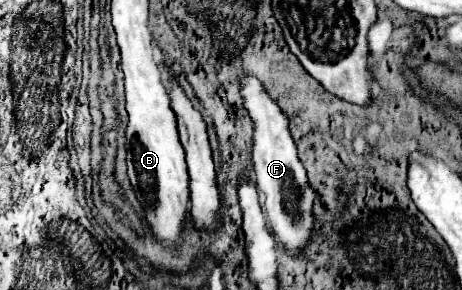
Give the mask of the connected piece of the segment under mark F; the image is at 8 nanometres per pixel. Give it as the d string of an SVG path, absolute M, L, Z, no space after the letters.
M242 70L240 78L240 96L244 100L244 108L248 110L254 124L254 150L252 150L252 178L258 190L264 194L264 212L268 224L274 232L274 238L284 246L286 256L300 258L308 250L314 238L314 222L316 216L312 212L316 192L308 184L306 170L298 158L296 144L290 136L290 120L282 114L282 108L270 98L264 84L254 76Z

